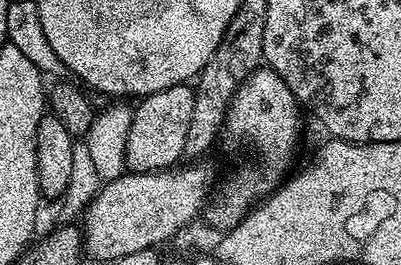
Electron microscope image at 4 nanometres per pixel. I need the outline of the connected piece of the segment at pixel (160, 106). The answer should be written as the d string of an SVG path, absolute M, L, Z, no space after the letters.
M185 83L166 87L166 91L158 91L143 98L137 104L140 106L132 109L130 135L126 141L126 166L131 172L160 173L164 169L173 168L181 160L194 103L193 86Z

